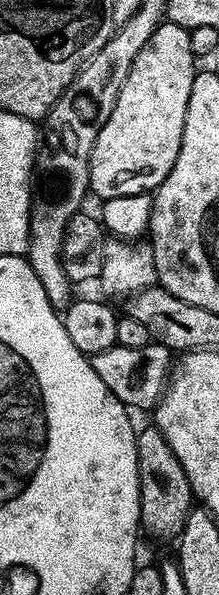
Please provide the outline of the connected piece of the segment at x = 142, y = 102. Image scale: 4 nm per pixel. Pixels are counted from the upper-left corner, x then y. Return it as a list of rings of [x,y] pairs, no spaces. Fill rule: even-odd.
[[[163,22],[158,29],[154,29],[154,33],[150,37],[147,47],[142,49],[142,53],[138,53],[138,57],[132,62],[130,73],[126,77],[126,81],[122,85],[122,89],[118,93],[118,101],[114,105],[114,109],[110,113],[110,117],[106,121],[106,125],[100,127],[98,137],[94,141],[94,149],[90,157],[90,181],[88,186],[93,196],[97,195],[100,201],[105,199],[113,199],[114,197],[126,197],[127,195],[143,195],[145,193],[155,192],[161,181],[170,173],[170,169],[174,165],[174,161],[178,157],[178,149],[182,145],[182,129],[186,121],[186,105],[190,101],[190,85],[194,85],[194,77],[198,70],[197,56],[193,55],[190,49],[190,37],[188,36],[189,28],[177,27],[175,23]]]

